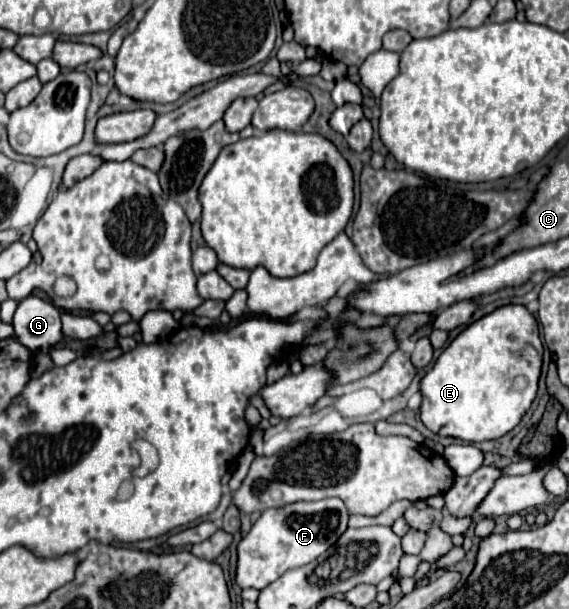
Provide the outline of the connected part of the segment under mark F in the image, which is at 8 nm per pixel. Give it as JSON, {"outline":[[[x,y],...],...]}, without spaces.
{"outline":[[[338,498],[316,502],[294,502],[282,508],[268,508],[254,522],[250,532],[238,544],[236,584],[240,588],[262,590],[284,572],[306,566],[324,554],[348,528],[348,508]]]}

